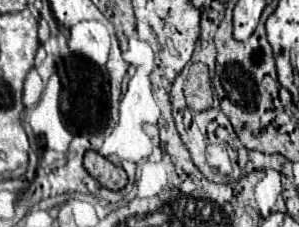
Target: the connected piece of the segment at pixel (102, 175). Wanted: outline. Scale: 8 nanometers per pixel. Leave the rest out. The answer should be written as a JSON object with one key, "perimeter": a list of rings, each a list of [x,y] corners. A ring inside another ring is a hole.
{"perimeter":[[[88,150],[84,154],[84,168],[88,170],[88,174],[92,178],[96,178],[102,186],[110,188],[110,190],[120,190],[126,186],[126,172],[122,166],[112,164],[108,158],[104,158],[102,154]]]}

